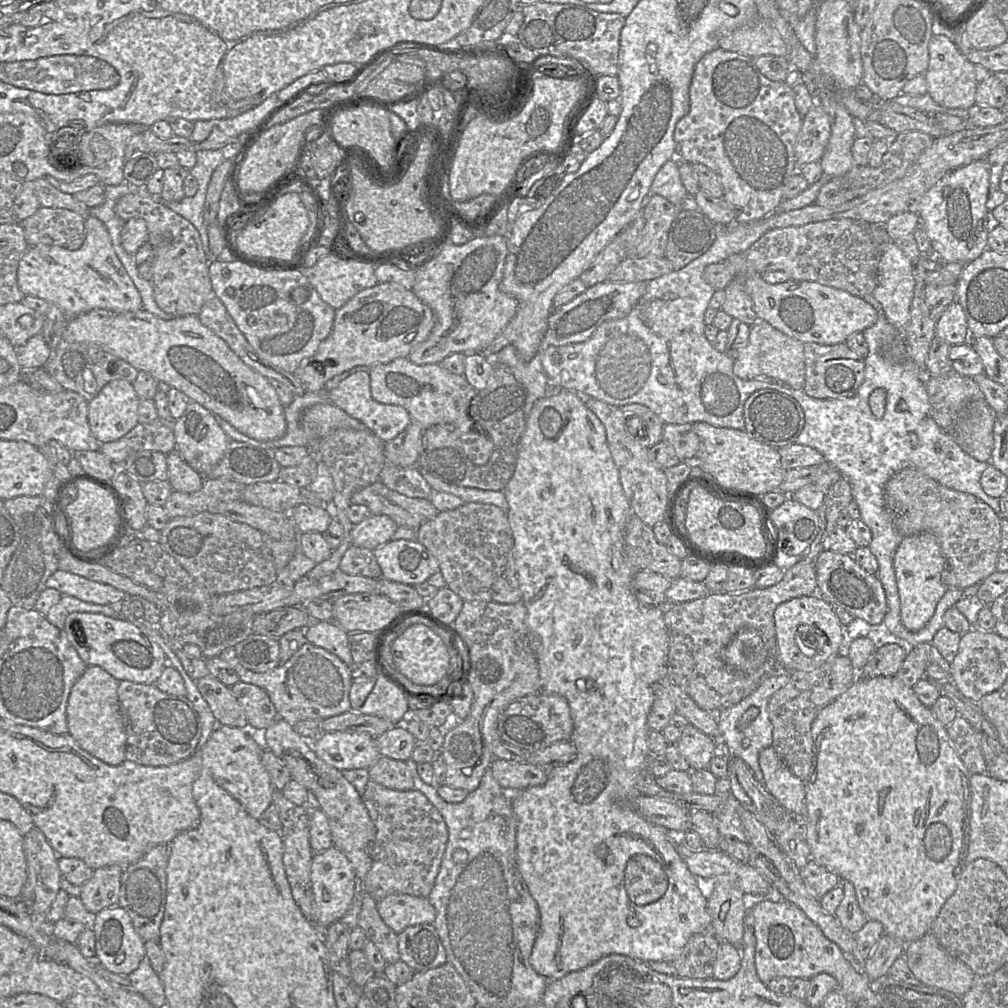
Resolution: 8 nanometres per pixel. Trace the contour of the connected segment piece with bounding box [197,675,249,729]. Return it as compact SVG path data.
M211 675L197 680L197 688L209 705L219 726L249 728L246 715L231 689Z

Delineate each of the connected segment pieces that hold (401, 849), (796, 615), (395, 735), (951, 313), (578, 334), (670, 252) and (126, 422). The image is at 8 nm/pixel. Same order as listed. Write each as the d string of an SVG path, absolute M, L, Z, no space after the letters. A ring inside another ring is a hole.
M369 779L362 800L375 826L372 865L362 881L364 892L378 902L391 894L428 898L448 841L448 828L438 809L420 791L399 791Z
M812 596L793 598L777 606L774 612L778 663L785 672L811 671L828 659L837 655L847 656L848 647L854 639L848 638L846 626L836 616L833 606L823 599ZM804 646L813 649L814 654L807 656L802 651Z
M398 724L378 736L376 743L380 755L406 761L411 757L417 740L404 724Z
M955 300L936 321L935 336L946 341L949 345L967 343L969 329L961 305Z
M605 281L587 289L570 302L554 307L548 317L543 346L564 346L588 340L605 321L627 316L645 293L647 282L616 283Z
M678 210L671 224L665 257L673 271L704 254L716 239L715 224L699 210Z
M124 379L108 382L88 402L88 422L100 443L116 441L139 423L140 398L132 384Z

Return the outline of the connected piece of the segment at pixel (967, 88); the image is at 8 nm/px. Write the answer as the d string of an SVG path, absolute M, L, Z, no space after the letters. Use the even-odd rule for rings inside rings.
M934 34L929 41L929 64L924 77L927 91L932 99L945 108L968 110L976 101L978 82L975 78L975 67L955 44L951 34Z

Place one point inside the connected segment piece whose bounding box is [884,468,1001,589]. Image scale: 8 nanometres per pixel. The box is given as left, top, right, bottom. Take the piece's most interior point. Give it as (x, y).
(968, 531)

